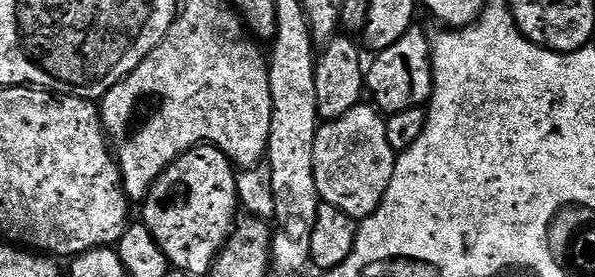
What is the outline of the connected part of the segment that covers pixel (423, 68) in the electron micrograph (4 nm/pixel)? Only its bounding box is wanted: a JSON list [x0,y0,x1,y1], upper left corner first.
[365,27,431,114]

